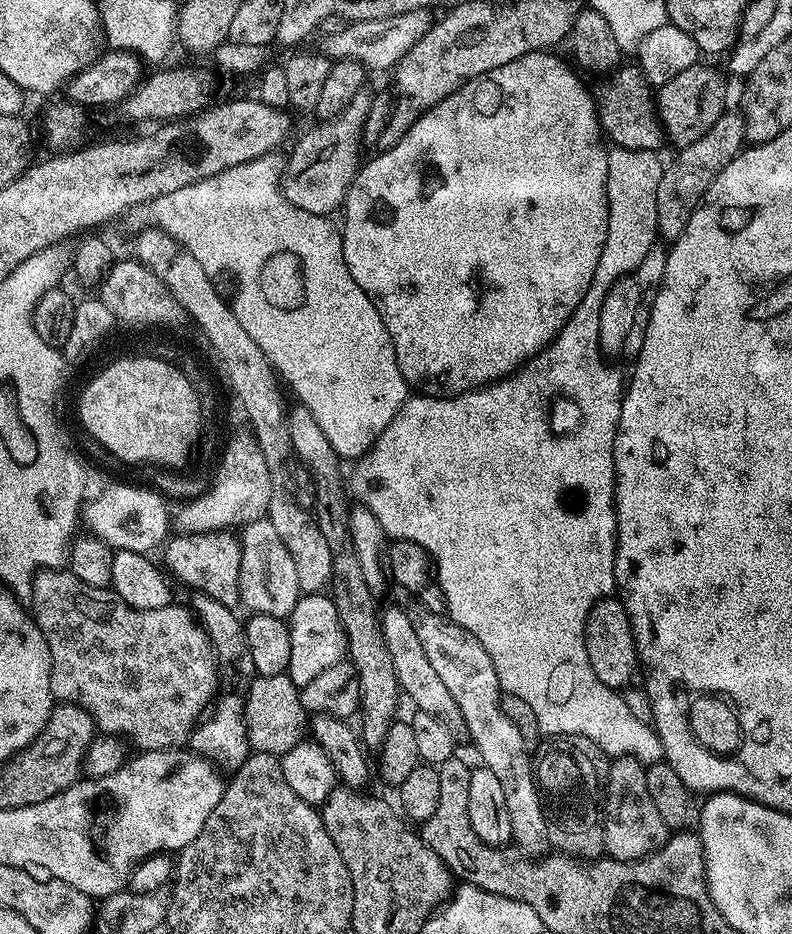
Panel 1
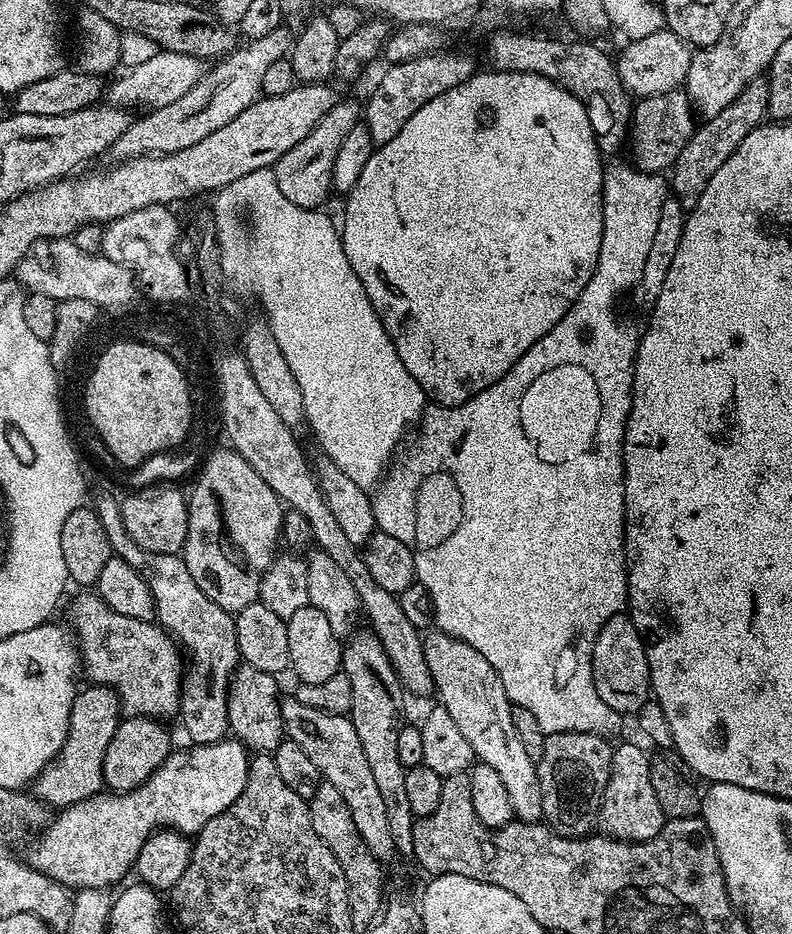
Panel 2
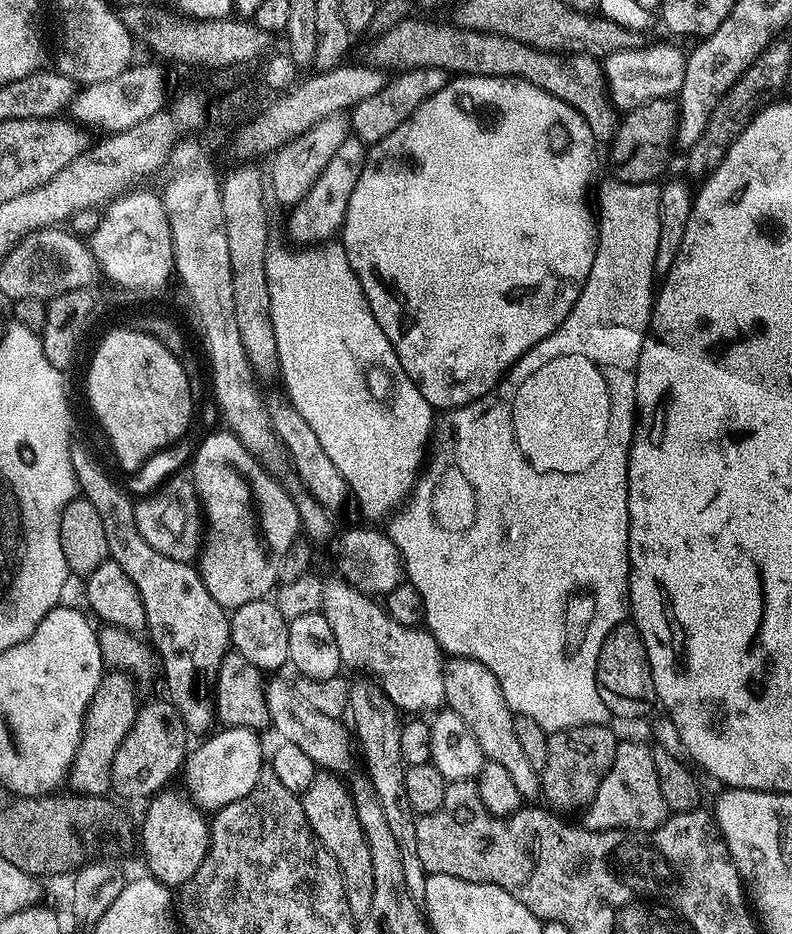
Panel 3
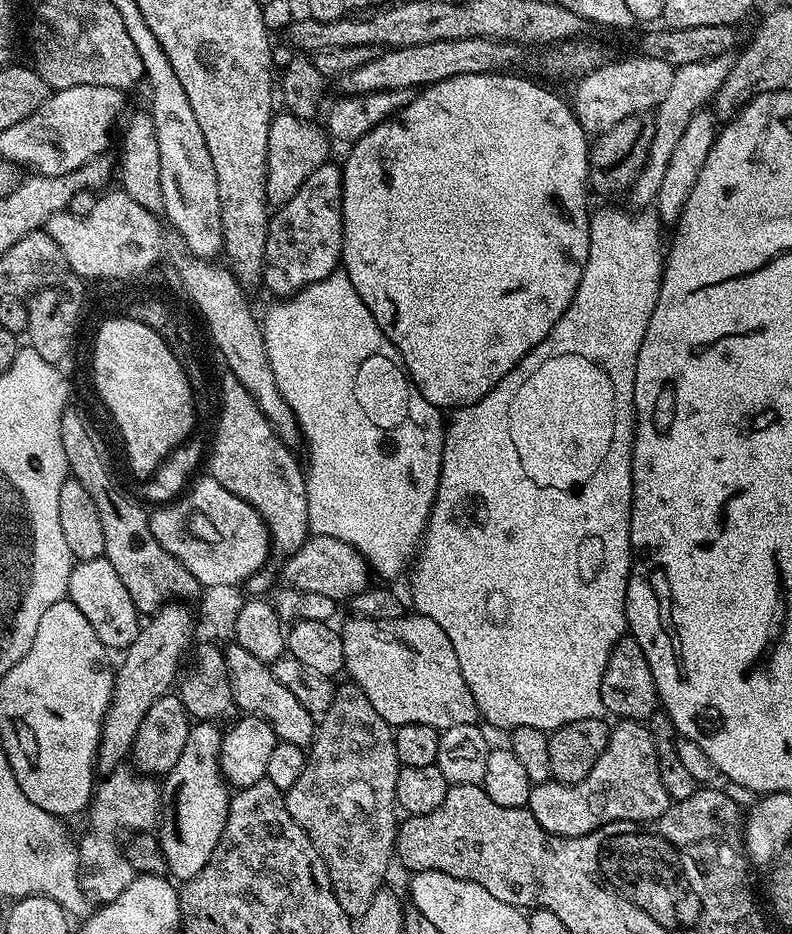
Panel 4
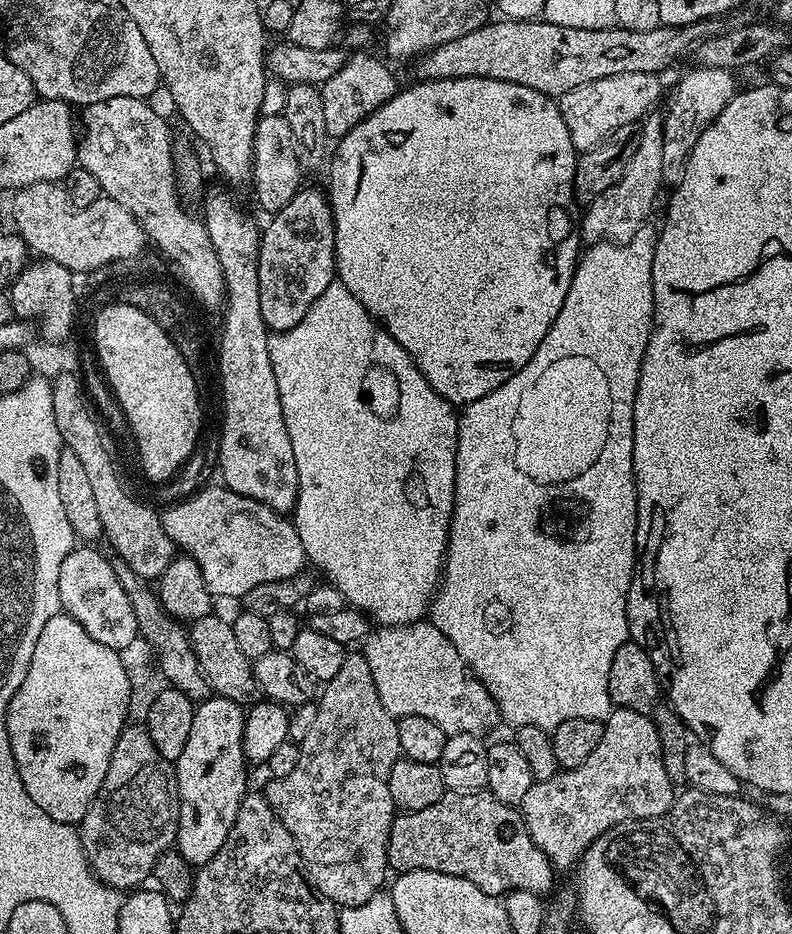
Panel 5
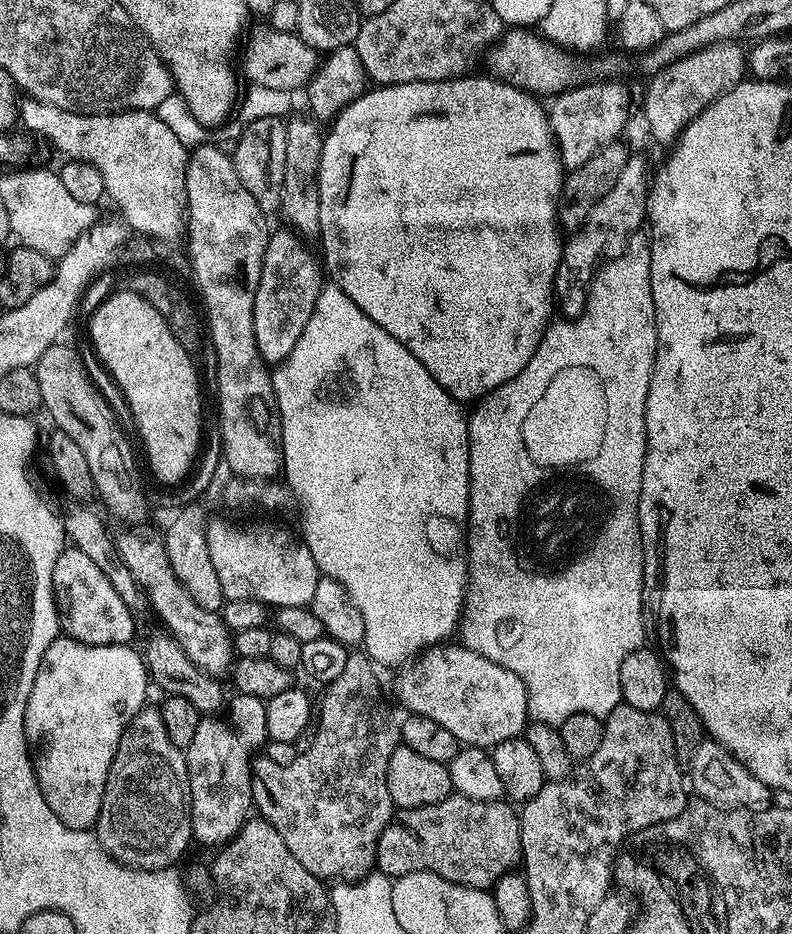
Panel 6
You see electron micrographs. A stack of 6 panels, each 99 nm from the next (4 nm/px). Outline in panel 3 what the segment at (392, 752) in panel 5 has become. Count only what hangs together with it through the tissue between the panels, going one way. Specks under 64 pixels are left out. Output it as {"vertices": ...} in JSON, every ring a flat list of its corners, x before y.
{"vertices":[[332,770,317,771,316,777,302,793,304,813,314,830,314,834,324,843,324,848,336,859,344,879,346,902,353,917,359,918,370,910,372,897,372,867,370,866,370,846,364,837,362,826,356,813,357,801,352,800,348,788]]}

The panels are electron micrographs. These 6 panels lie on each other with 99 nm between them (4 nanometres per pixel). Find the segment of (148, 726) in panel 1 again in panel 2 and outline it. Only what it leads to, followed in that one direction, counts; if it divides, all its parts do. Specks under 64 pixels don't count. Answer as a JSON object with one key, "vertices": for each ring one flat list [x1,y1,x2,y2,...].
{"vertices":[[99,594,91,595,78,597,68,608,67,623,78,645,83,675,85,672,92,684,113,688,128,716,149,716,161,722,167,721,167,716,175,717,186,675,186,660,177,641,159,623,126,618,110,610]]}

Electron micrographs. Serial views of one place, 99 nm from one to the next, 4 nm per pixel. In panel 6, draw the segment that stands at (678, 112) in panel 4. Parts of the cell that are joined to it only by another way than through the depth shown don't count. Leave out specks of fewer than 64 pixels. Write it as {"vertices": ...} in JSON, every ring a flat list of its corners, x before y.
{"vertices":[[636,154,629,155,626,166,622,166,622,174,618,174,618,182,609,190,599,202,590,210,590,214,584,219,584,225,572,236,563,241,564,259,562,267,556,275,555,299,565,317,575,318,584,310,584,303,588,300,588,288,592,284,593,275,597,267,607,261,621,256,628,248,628,240,635,232,641,231,645,227,648,214,648,189,650,187,650,171,648,164,642,157]]}

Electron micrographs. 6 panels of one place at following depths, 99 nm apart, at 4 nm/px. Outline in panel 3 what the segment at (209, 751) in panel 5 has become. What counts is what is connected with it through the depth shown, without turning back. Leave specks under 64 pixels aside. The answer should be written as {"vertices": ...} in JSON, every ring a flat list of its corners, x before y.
{"vertices":[[172,791,158,792,147,801,144,825,138,828,138,844,144,847,144,860,148,863,147,875,176,890,187,880,194,878,198,866,202,866,206,858,210,820,193,797,191,800,180,792]]}

